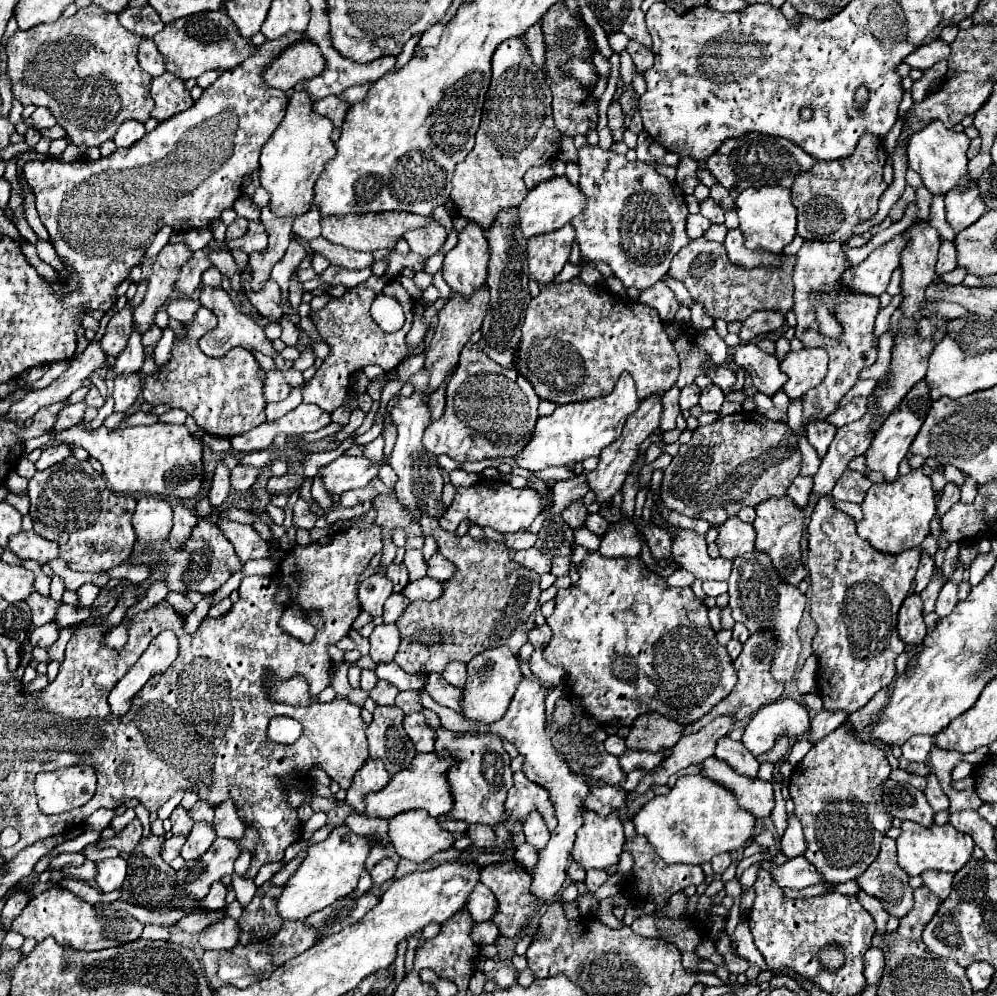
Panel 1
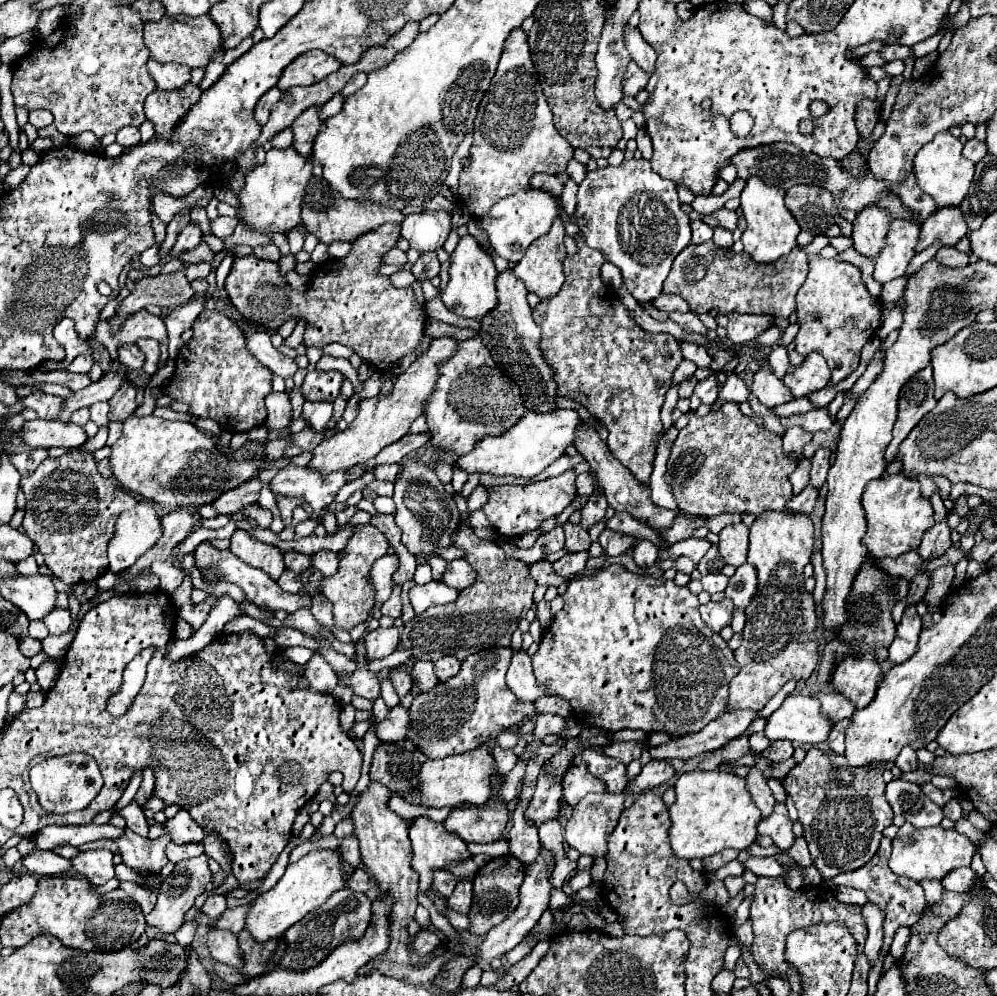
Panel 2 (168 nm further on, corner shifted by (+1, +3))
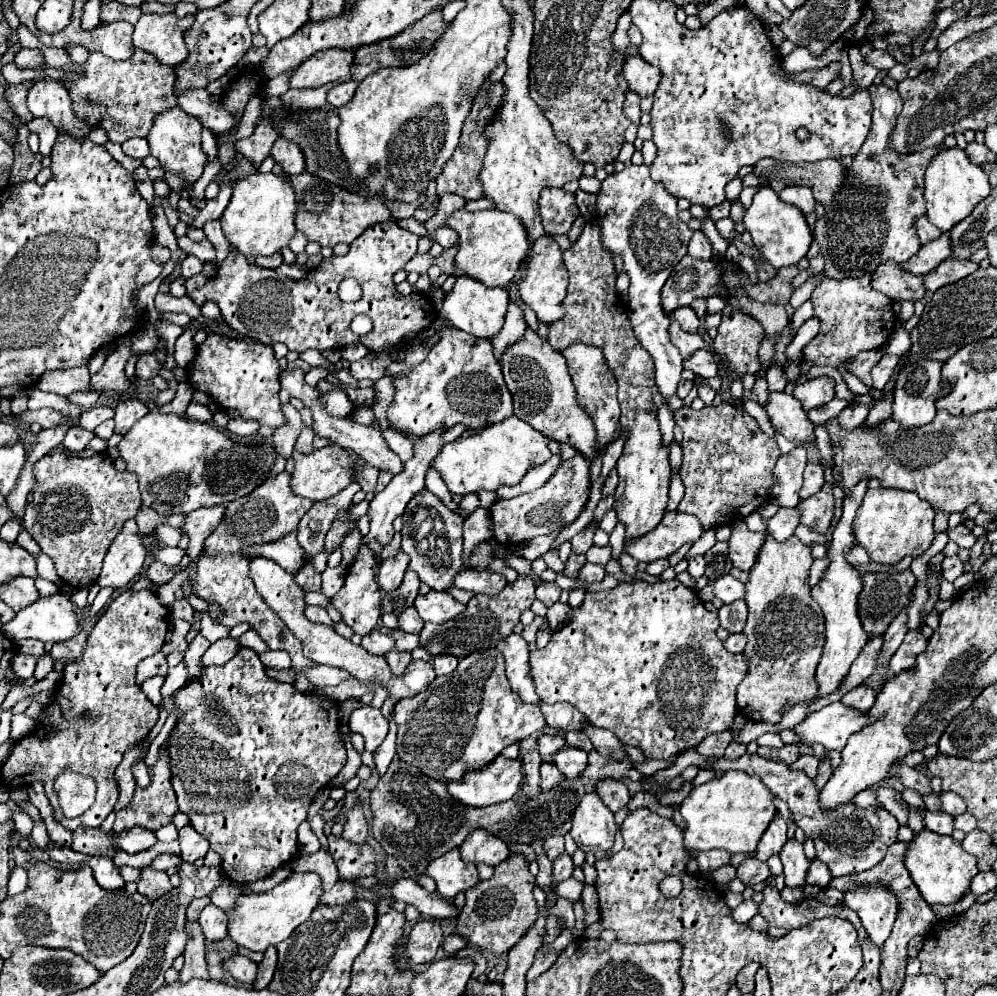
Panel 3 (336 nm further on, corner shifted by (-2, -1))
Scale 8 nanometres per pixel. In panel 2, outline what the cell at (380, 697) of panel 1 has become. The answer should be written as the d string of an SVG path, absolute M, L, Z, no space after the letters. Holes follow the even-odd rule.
M356 669L350 679L348 685L354 689L354 695L366 697L370 701L380 697L380 681L376 677L376 673L368 671L368 669Z

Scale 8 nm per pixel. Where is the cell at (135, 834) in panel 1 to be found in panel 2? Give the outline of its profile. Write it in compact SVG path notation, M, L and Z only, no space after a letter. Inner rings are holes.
M128 829L120 839L114 839L122 853L122 861L138 873L158 873L166 863L166 845L170 843L170 835L162 835L158 839L144 839Z

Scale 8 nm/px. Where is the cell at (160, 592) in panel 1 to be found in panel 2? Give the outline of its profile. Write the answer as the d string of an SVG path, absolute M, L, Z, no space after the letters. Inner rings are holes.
M138 501L132 511L124 511L116 521L114 537L108 545L108 569L120 573L152 549L162 537L162 519L152 501Z

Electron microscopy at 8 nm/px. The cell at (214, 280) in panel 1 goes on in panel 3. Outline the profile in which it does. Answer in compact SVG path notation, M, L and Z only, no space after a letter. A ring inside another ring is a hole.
M189 255L183 263L181 263L181 277L185 277L185 279L189 279L191 275L195 275L195 273L199 273L203 269L203 261L199 261L197 257L193 257L193 255Z

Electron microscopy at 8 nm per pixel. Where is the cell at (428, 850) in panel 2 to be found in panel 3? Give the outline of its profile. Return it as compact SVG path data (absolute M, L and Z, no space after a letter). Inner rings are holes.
M457 849L431 861L427 875L435 879L437 893L443 899L453 899L457 893L465 893L481 881L477 867L473 863L465 863Z

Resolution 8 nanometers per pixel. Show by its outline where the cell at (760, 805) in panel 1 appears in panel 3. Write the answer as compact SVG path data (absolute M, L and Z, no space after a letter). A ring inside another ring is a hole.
M789 839L783 845L781 851L781 861L783 861L783 875L785 875L785 885L787 887L803 887L805 885L805 877L809 871L809 861L803 853L803 845L795 839Z

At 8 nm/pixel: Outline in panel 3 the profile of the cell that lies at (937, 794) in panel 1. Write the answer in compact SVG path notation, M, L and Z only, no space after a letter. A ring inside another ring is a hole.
M963 813L963 815L955 817L955 829L963 831L963 833L971 833L975 827L977 827L977 821L971 813Z

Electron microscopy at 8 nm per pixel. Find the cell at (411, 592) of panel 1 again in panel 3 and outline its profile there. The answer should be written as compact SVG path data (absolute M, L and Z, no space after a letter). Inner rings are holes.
M429 591L425 597L419 595L415 599L415 607L419 611L419 617L431 623L445 623L465 611L465 605L457 603L449 593L443 591Z

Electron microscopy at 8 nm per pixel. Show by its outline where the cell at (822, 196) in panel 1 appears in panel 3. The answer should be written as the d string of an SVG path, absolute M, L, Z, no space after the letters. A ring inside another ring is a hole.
M785 187L781 193L779 193L779 199L785 201L785 203L791 203L795 207L799 207L805 215L809 215L813 209L815 209L815 199L811 195L811 189L807 187Z

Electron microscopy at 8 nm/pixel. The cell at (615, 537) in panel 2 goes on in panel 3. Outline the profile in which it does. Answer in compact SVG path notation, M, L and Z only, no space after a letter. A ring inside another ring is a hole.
M667 511L653 531L627 543L623 551L635 557L637 561L649 563L673 555L687 541L697 541L701 533L701 523L693 515Z

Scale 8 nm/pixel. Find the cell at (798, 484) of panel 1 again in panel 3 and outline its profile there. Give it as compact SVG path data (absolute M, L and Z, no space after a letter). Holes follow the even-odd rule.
M807 463L805 473L803 473L803 487L799 491L799 497L807 499L807 497L815 495L823 487L823 483L825 483L823 467L817 465L817 463Z

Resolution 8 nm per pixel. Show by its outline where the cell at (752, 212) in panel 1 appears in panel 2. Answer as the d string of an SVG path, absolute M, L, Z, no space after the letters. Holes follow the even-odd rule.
M752 177L746 181L746 187L740 195L740 207L746 217L746 231L742 233L744 251L758 263L772 263L780 255L788 255L792 247L796 247L796 237L800 233L800 227L794 219L794 215L784 205L784 189L782 187L768 187L760 179Z

